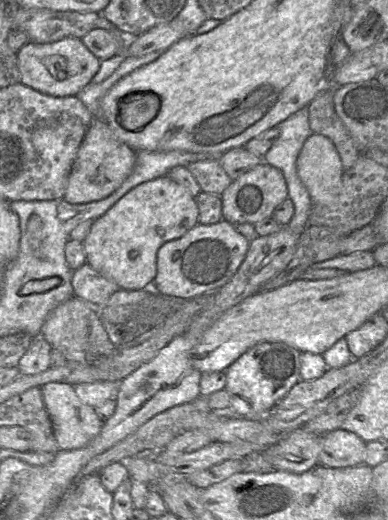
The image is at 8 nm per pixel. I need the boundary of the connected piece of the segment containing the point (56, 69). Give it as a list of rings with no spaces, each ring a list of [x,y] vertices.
[[[65,37],[43,44],[29,41],[17,53],[21,83],[53,97],[76,96],[98,72],[100,62],[82,40],[76,37]]]

